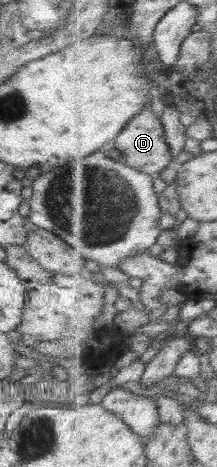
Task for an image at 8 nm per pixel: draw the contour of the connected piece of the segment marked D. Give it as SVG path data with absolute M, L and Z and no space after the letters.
M150 104L130 124L126 125L126 129L116 137L113 145L121 152L127 165L134 167L135 170L155 176L164 168L171 167L174 160L171 147L166 141L166 130L162 120L149 110L149 106Z

